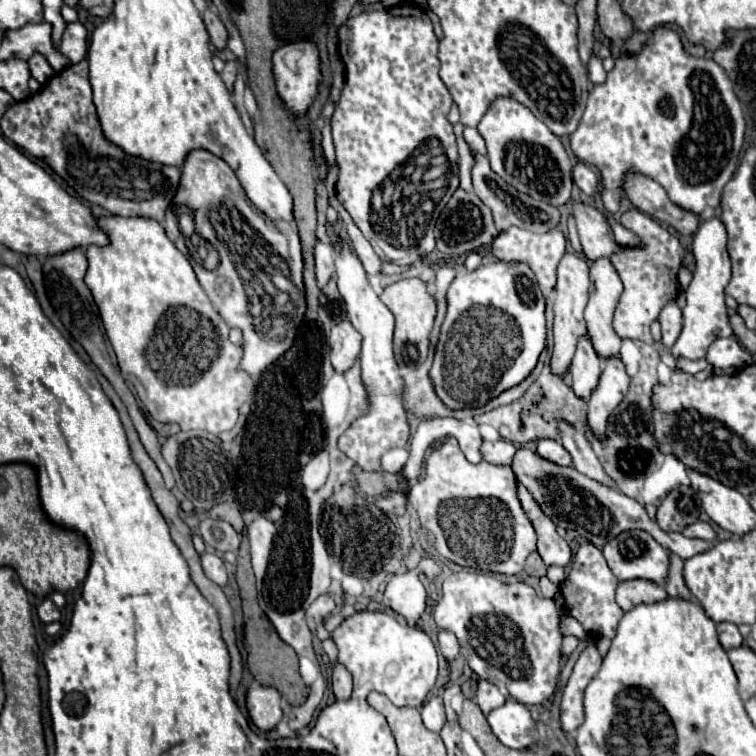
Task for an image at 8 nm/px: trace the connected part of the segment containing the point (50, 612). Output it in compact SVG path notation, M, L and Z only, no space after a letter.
M49 597L39 605L37 613L39 613L39 619L41 619L43 623L53 623L53 621L59 621L59 617L61 617L57 605L55 605Z

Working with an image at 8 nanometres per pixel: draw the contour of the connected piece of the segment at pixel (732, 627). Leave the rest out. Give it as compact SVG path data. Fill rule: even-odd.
M717 623L717 635L719 635L719 643L723 649L735 649L743 643L743 637L737 629L735 623Z

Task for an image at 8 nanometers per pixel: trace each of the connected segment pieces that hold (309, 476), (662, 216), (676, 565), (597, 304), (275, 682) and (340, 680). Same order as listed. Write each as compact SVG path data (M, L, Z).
M319 451L303 469L303 487L305 489L321 489L329 475L329 455L327 451Z
M629 173L625 181L625 191L629 201L643 213L675 227L679 233L689 235L699 227L699 217L691 211L683 211L679 205L671 203L665 189L639 173Z
M673 557L671 559L671 567L669 567L669 577L665 583L665 589L671 597L679 597L679 599L687 599L693 601L693 595L689 593L685 581L683 581L683 561Z
M597 259L595 263L591 263L591 289L589 289L589 303L585 309L585 321L587 321L587 329L589 329L591 343L595 347L595 353L603 359L617 357L619 349L621 349L621 339L613 331L613 313L615 313L617 299L621 293L623 293L623 283L621 283L617 271L613 269L611 261Z
M243 533L239 555L237 555L237 583L243 599L243 613L245 613L245 649L247 649L247 665L253 677L267 687L275 687L283 699L291 705L301 705L307 699L307 685L303 683L299 675L299 663L297 663L297 653L293 647L283 643L279 635L275 633L271 621L267 615L261 611L257 603L257 589L255 589L255 575L251 569L251 557L249 557L249 541Z
M333 663L331 683L333 683L333 693L337 699L351 697L351 673L341 663Z

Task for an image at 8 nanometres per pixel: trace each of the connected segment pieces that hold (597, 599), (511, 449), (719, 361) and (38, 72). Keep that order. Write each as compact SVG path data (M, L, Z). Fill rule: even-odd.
M583 543L573 557L569 575L567 575L565 583L561 585L561 593L565 597L565 607L567 607L569 615L573 615L585 627L585 631L591 633L595 639L599 639L599 637L613 639L615 637L619 619L623 617L623 609L615 603L617 585L619 585L619 581L607 567L601 549L597 549L591 543Z
M505 439L483 441L481 455L485 461L495 463L495 465L511 465L511 459L515 455L515 445L511 441L505 441Z
M735 337L727 339L715 339L707 351L707 361L715 369L727 369L727 367L745 367L751 365L751 353L741 349L739 341Z
M35 53L35 55L29 59L29 69L31 69L31 75L33 75L41 85L55 75L55 71L51 69L51 65L47 63L47 59L45 59L41 53Z

